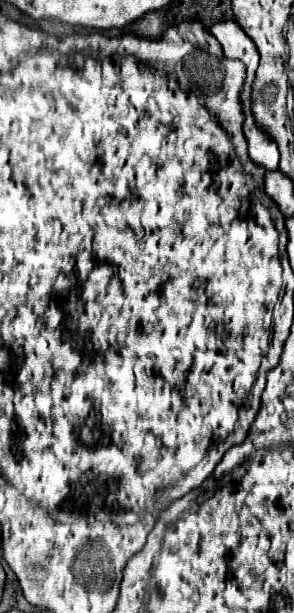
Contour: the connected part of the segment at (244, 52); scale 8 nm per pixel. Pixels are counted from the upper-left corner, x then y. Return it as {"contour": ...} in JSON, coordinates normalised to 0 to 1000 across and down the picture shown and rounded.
{"contour":[[[796,33],[741,36],[714,46],[714,52],[755,72],[769,95],[803,95],[837,104],[837,140],[857,144],[871,127],[871,111],[884,101],[884,88],[857,62]]]}

